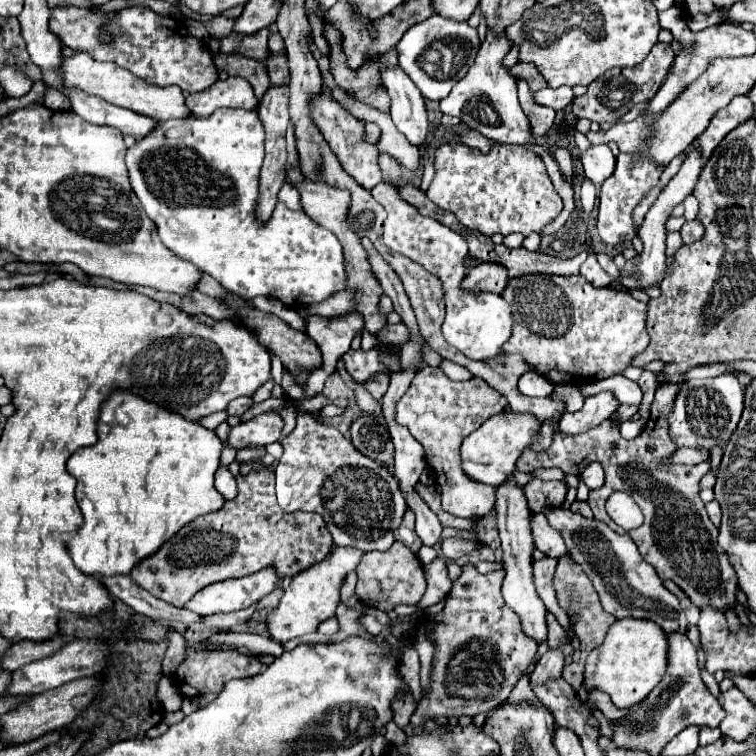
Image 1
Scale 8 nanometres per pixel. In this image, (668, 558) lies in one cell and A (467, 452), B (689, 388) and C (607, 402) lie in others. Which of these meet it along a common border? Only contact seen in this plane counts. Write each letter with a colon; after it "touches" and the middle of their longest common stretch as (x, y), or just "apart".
A: touches (521, 455)
B: touches (669, 413)
C: touches (582, 432)

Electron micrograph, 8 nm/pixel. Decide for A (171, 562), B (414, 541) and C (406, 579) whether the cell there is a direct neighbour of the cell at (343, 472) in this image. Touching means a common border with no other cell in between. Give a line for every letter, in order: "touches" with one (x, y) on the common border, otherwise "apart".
A: touches (300, 510)
B: touches (400, 524)
C: touches (380, 550)

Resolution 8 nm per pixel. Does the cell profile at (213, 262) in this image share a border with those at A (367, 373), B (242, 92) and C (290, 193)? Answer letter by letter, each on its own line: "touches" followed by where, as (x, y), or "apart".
A: apart
B: touches (220, 108)
C: touches (289, 207)

